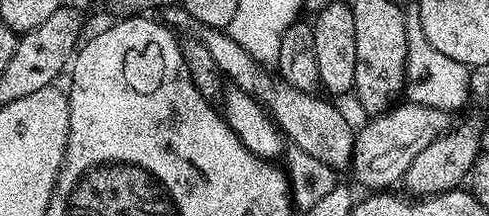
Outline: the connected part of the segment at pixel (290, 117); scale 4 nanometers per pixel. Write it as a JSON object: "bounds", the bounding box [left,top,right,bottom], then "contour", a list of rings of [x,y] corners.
{"bounds":[273,87,355,171],"contour":[[[280,87],[273,93],[274,120],[280,130],[294,141],[302,154],[314,156],[336,171],[348,170],[355,161],[355,125],[352,125],[335,106],[321,95],[300,93],[298,89]]]}

